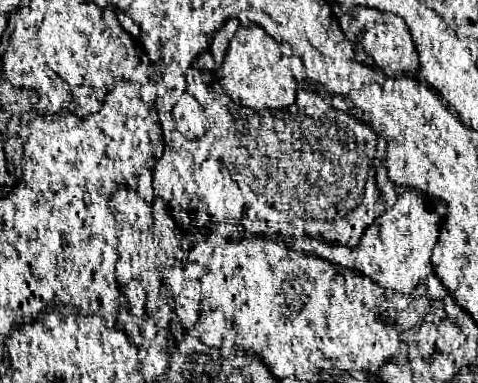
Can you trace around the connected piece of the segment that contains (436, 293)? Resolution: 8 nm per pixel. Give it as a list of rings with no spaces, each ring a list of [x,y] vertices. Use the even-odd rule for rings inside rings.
[[[434,273],[428,277],[427,285],[431,297],[434,300],[442,300],[442,297],[444,297],[444,287],[440,284],[440,280]]]

